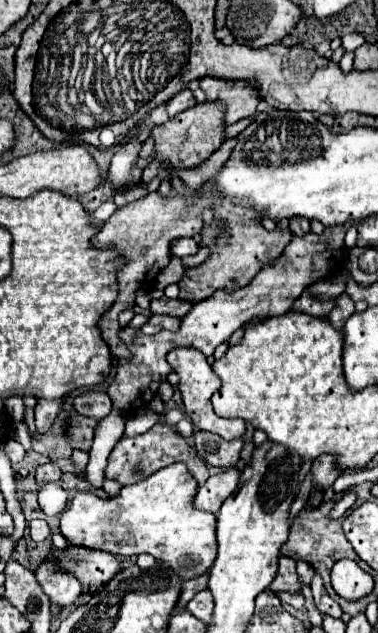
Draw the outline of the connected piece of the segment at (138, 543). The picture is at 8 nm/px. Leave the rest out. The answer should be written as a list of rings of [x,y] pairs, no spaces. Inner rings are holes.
[[[172,464],[160,468],[152,476],[144,478],[138,484],[128,484],[120,488],[120,494],[114,498],[100,498],[94,492],[76,492],[70,506],[60,514],[60,532],[72,544],[82,544],[94,550],[106,550],[116,556],[138,556],[150,554],[156,560],[170,564],[174,572],[182,580],[192,580],[210,570],[214,562],[214,524],[216,516],[210,512],[200,512],[192,508],[194,492],[198,490],[198,482],[190,476],[184,464]]]

